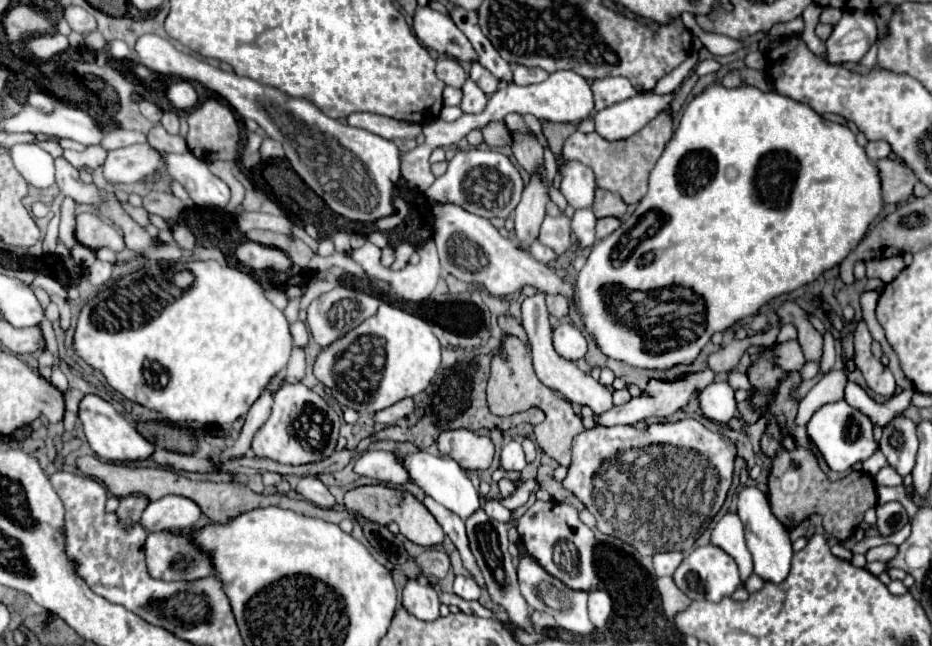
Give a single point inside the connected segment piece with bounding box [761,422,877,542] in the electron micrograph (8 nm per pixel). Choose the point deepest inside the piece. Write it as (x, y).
(798, 489)

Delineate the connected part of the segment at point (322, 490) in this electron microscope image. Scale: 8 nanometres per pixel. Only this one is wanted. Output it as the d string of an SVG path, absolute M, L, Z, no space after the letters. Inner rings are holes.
M305 476L297 484L297 492L307 498L309 502L317 504L319 508L333 508L335 506L335 496L327 490L327 486L315 478L315 476Z

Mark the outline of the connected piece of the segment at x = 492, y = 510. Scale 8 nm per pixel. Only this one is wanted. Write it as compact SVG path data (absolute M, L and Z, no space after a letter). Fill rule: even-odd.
M487 500L485 506L483 506L483 510L487 512L489 518L495 518L495 520L499 520L499 522L505 522L505 520L511 518L511 512L509 512L507 508L503 508L503 506L501 506L499 502L495 502L495 500Z

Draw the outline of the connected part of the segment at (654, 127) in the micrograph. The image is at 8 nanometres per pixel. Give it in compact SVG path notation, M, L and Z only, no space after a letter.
M665 110L665 112L661 112L661 116L653 118L645 128L641 128L637 134L633 134L625 140L617 140L617 142L609 142L609 140L601 138L599 134L575 132L573 140L565 142L563 158L589 166L595 172L597 188L611 190L611 192L619 194L627 204L633 204L645 196L647 178L649 178L651 170L655 168L657 160L661 158L661 152L665 150L671 136L673 136L673 120L669 118L669 110Z

